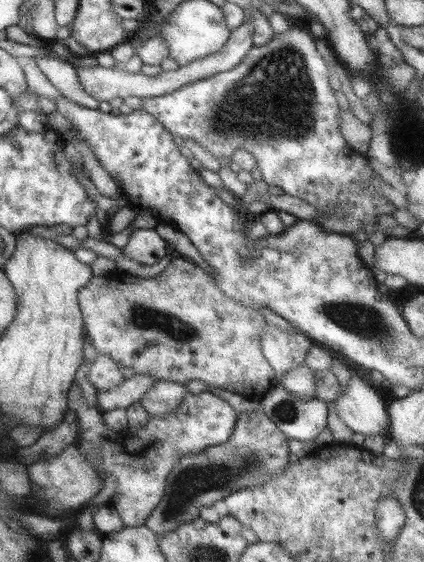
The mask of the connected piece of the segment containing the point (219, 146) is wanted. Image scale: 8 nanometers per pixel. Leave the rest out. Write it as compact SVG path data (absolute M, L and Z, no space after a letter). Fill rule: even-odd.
M292 20L290 29L276 33L262 46L252 45L234 68L184 84L162 96L142 98L140 109L154 116L171 135L182 140L192 139L216 159L230 158L236 149L248 151L269 188L278 187L284 194L296 196L317 208L321 220L314 224L323 230L349 235L361 230L362 224L376 225L380 215L392 215L396 208L377 191L366 187L375 176L374 170L368 158L352 149L338 130L338 105L334 90L328 85L328 68L316 50L315 39L307 24Z

